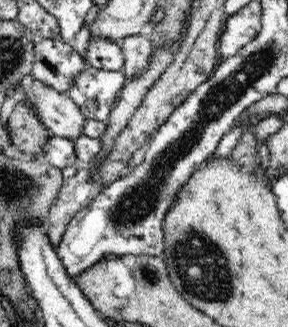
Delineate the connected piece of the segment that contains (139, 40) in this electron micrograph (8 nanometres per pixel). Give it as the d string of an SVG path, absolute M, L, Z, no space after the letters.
M147 30L121 40L124 54L124 66L122 68L126 77L139 76L149 68L152 59L153 45Z

